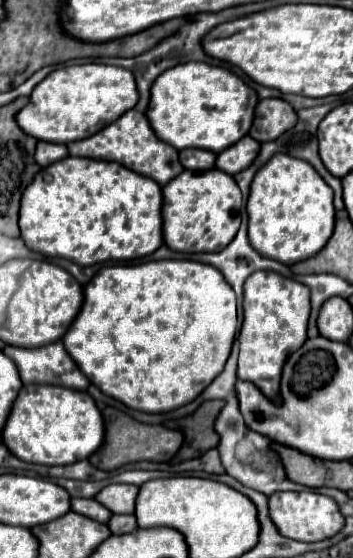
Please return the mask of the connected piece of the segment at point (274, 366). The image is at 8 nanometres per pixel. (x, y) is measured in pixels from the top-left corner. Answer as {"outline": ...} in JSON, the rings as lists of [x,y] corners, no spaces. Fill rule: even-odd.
{"outline":[[[254,271],[244,283],[244,321],[238,333],[238,379],[258,385],[258,389],[274,399],[280,387],[280,373],[286,357],[300,349],[306,341],[310,317],[310,289],[306,285],[282,277],[274,271]]]}

